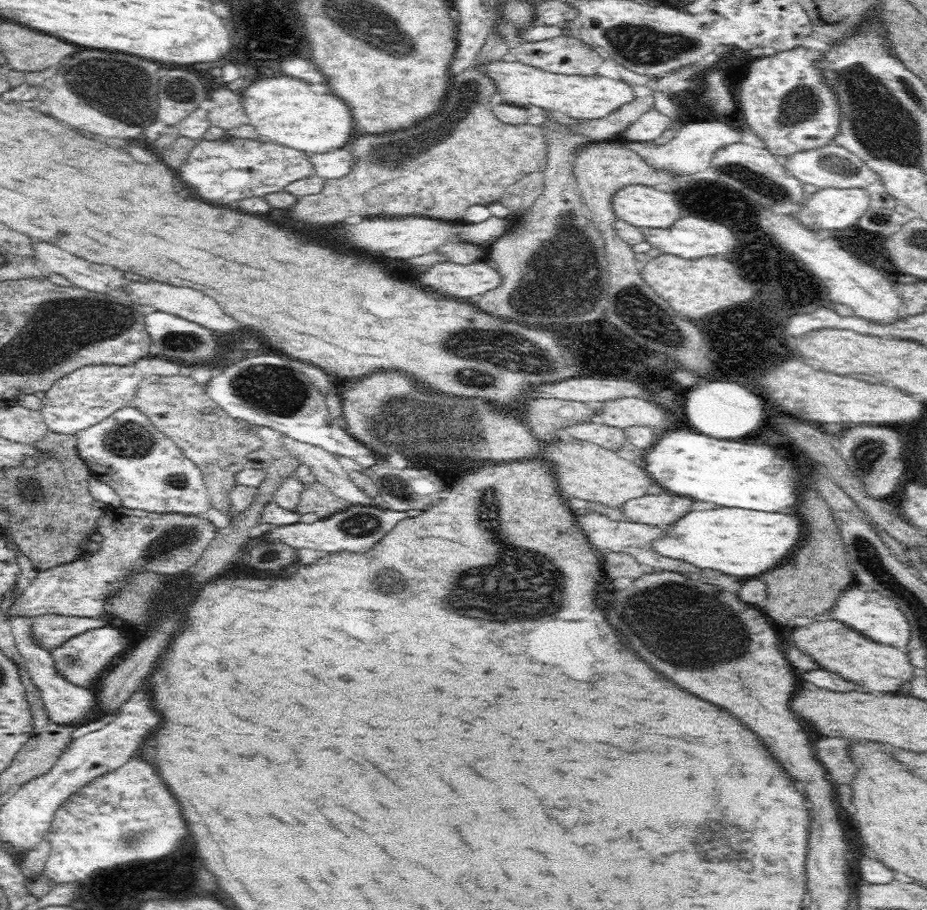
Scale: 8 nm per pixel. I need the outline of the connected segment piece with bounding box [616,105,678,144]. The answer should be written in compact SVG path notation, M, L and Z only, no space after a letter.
M654 105L648 107L636 122L624 129L624 132L617 134L617 138L622 138L624 144L632 142L651 142L656 140L668 126L676 126L677 122L672 122Z

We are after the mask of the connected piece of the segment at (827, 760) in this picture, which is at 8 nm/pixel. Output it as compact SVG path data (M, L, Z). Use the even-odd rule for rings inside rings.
M824 737L816 740L812 744L812 752L814 758L822 764L830 782L832 784L844 784L846 776L850 776L853 766L846 764L846 750L848 739L841 739L838 737Z

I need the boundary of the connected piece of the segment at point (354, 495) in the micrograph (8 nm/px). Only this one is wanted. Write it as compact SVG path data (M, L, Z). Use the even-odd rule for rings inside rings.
M292 438L284 440L281 446L289 450L291 457L306 464L310 474L316 475L324 485L328 485L330 494L344 498L350 504L380 506L354 486L350 474L338 463L337 455L330 454L319 446L305 444Z

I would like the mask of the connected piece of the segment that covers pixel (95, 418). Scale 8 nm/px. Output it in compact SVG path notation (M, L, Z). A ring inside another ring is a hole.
M134 364L86 365L52 383L40 398L39 413L48 429L61 433L74 433L110 417L124 407L130 407L137 389L139 368Z

